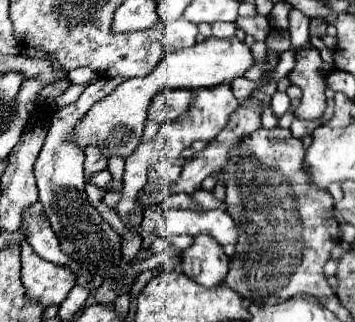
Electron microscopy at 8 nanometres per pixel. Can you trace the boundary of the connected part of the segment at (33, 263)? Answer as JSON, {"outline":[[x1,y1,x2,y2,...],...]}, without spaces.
{"outline":[[21,242,21,282,31,300,39,300,43,306,61,304,77,282,75,272,69,266,59,266,39,258,27,244]]}

